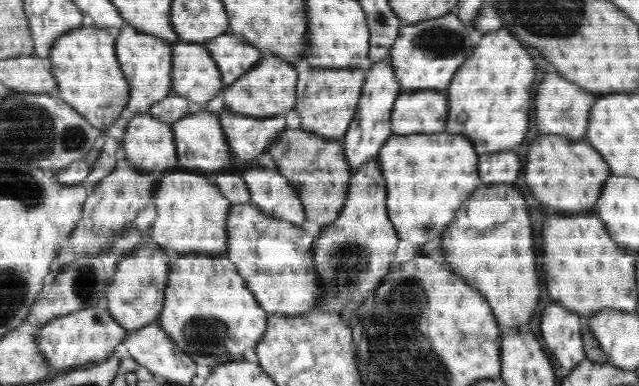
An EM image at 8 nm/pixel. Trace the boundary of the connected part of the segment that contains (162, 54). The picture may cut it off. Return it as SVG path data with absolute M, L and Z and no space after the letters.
M125 25L117 37L117 55L119 66L130 85L130 99L126 107L135 114L145 114L151 105L171 94L172 47L170 42L153 34L143 33L134 27Z

